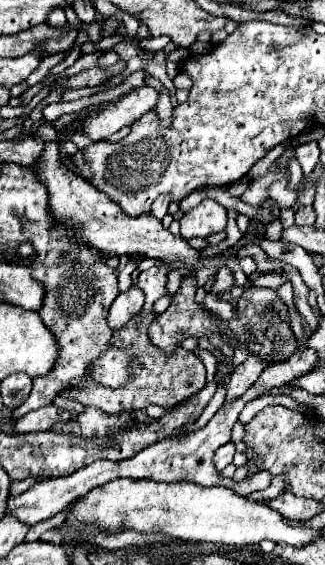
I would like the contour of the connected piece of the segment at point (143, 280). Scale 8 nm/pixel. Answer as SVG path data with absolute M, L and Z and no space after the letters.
M152 267L148 271L142 271L138 275L136 287L140 287L144 291L146 303L142 313L138 315L140 319L132 319L121 330L114 333L112 343L109 347L124 349L131 358L130 365L133 366L130 379L118 387L106 387L96 383L94 379L86 379L80 387L68 387L62 391L62 395L68 395L70 399L82 403L82 405L94 405L98 409L102 409L104 413L122 413L122 411L132 411L132 409L146 409L148 405L162 405L162 407L174 407L180 405L184 399L188 399L192 393L198 393L204 385L206 385L206 369L204 363L200 361L200 357L196 357L194 353L186 351L186 349L178 349L178 353L174 355L166 355L160 353L160 349L156 349L150 341L148 341L148 325L152 323L152 319L156 319L156 315L152 313L152 305L156 299L168 295L166 289L166 281L168 281L168 269L166 267Z

